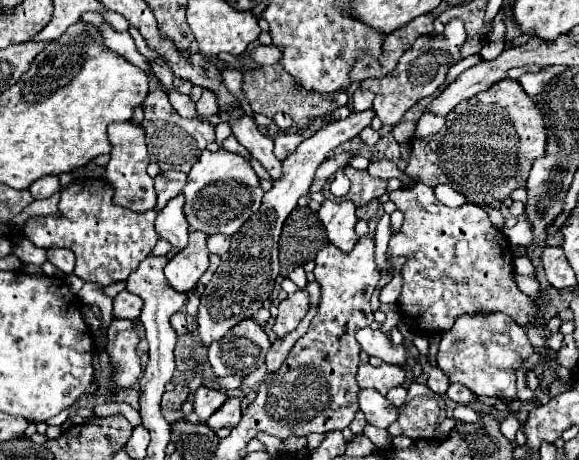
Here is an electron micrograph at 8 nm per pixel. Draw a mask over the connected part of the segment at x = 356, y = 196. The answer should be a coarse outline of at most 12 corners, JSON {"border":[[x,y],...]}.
{"border":[[351,168],[345,176],[351,190],[339,200],[355,206],[385,194],[387,180],[369,176],[367,170]]}

